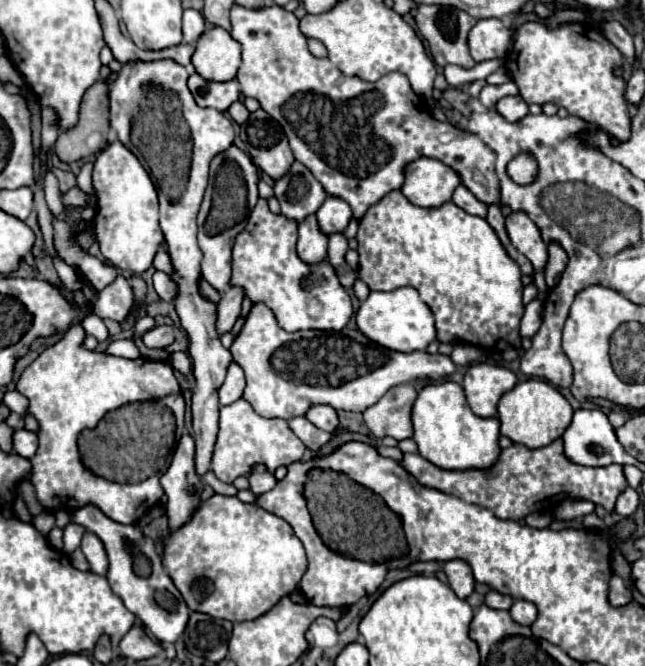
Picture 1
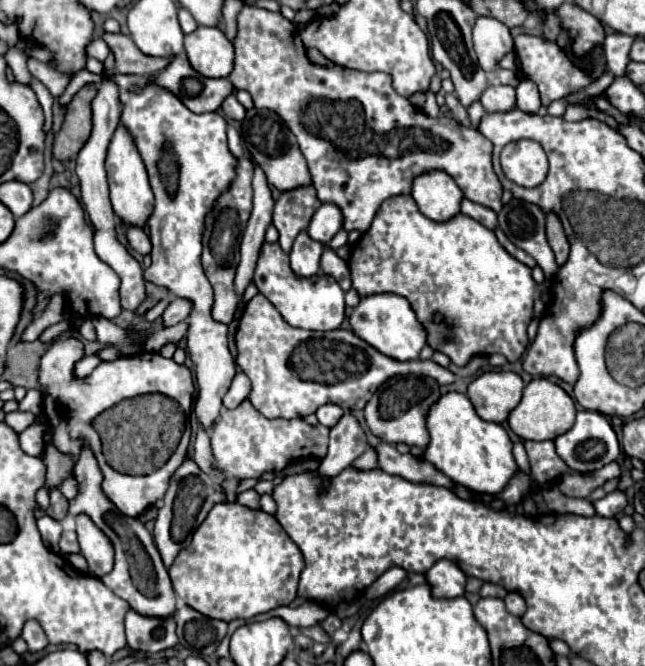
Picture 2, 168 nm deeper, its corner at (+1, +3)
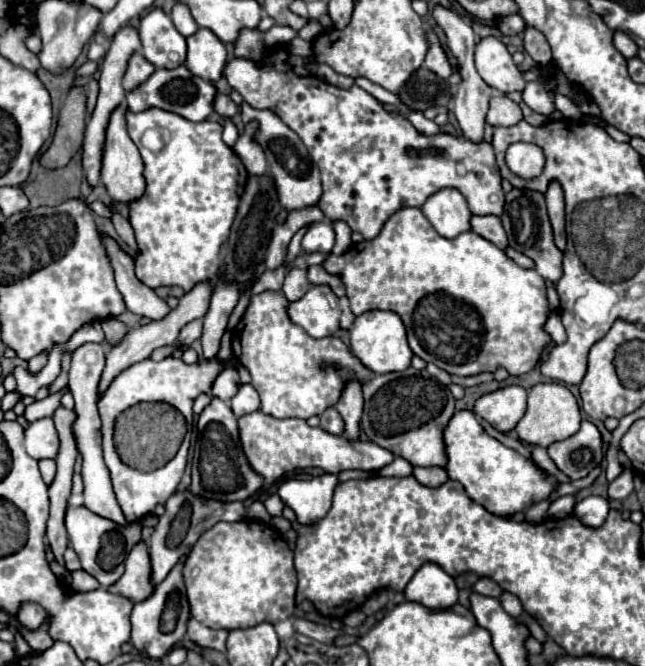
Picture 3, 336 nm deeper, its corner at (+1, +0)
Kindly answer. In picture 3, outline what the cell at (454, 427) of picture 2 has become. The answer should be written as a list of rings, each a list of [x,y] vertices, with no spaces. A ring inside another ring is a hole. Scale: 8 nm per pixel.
[[[456,410],[452,414],[444,428],[444,446],[448,458],[446,472],[450,480],[462,484],[464,492],[492,514],[516,514],[526,506],[548,498],[554,490],[554,484],[546,472],[538,470],[516,450],[488,436],[470,410]]]

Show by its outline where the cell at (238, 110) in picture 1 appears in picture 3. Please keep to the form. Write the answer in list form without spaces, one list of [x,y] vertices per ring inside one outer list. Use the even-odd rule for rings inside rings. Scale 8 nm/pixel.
[[[216,94],[214,110],[216,110],[220,116],[226,116],[226,118],[232,118],[234,114],[240,112],[240,108],[232,102],[232,98],[230,98],[230,96],[224,96],[224,94]]]

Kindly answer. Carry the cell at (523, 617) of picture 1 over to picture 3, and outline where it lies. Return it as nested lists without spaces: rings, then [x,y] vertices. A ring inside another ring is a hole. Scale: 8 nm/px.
[[[504,592],[504,594],[500,596],[500,602],[502,602],[502,608],[504,608],[510,616],[514,616],[514,618],[520,618],[520,616],[522,616],[522,604],[518,602],[518,598],[514,598],[514,594]]]

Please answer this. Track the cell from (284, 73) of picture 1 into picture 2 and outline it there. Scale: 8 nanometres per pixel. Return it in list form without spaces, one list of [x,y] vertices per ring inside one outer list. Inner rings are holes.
[[[256,7],[242,9],[238,17],[238,35],[234,39],[234,71],[228,79],[234,89],[248,91],[258,109],[270,109],[286,121],[308,161],[312,185],[320,203],[340,207],[344,217],[342,223],[348,233],[368,231],[382,201],[396,195],[408,195],[412,181],[430,171],[448,173],[458,183],[466,199],[496,213],[502,209],[502,183],[492,169],[492,143],[478,129],[462,127],[448,117],[432,119],[424,115],[406,97],[392,89],[392,79],[386,73],[364,73],[344,67],[326,69],[314,65],[306,57],[298,27],[280,13]]]

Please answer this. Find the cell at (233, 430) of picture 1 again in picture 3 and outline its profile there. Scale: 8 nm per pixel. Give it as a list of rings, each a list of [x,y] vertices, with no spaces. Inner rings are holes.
[[[260,410],[244,414],[238,418],[240,428],[240,444],[244,450],[244,456],[252,470],[264,478],[266,484],[276,482],[286,472],[294,468],[308,468],[316,466],[324,472],[340,472],[348,468],[360,468],[360,470],[380,470],[388,466],[394,460],[394,454],[374,442],[350,442],[342,436],[334,436],[322,428],[312,428],[306,424],[306,420],[300,418],[286,418],[278,420],[272,418]]]

